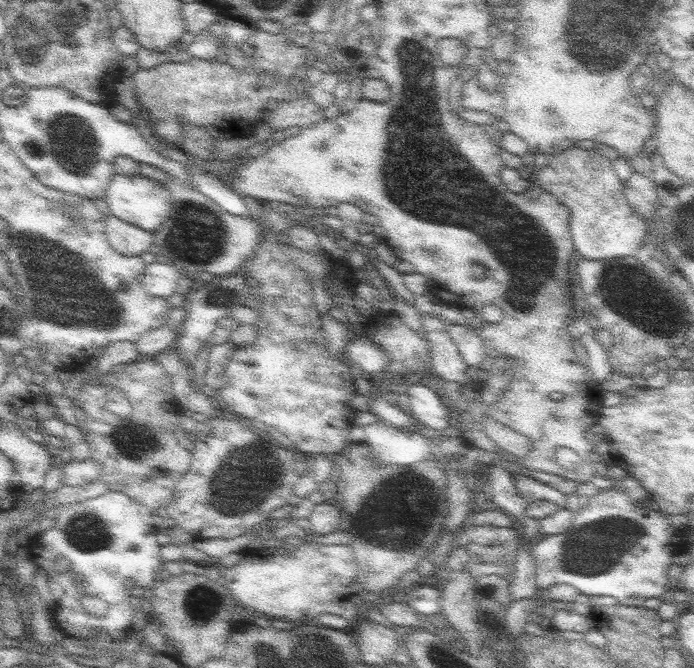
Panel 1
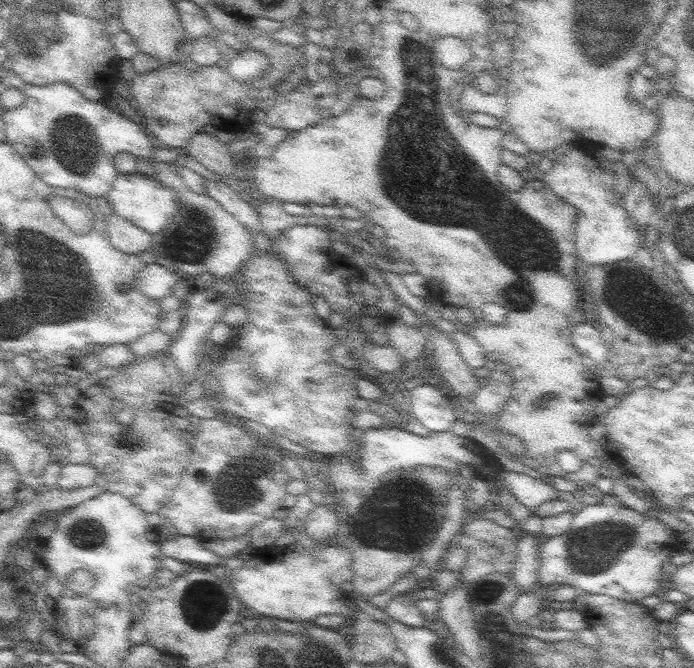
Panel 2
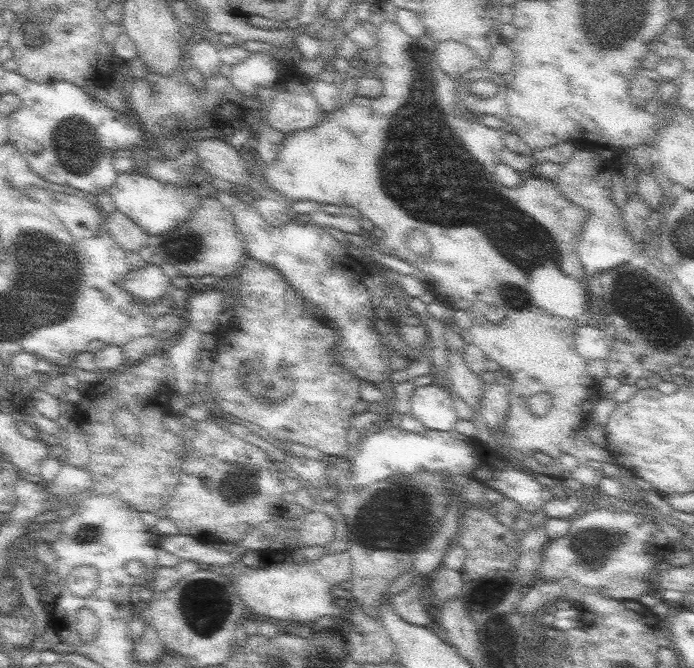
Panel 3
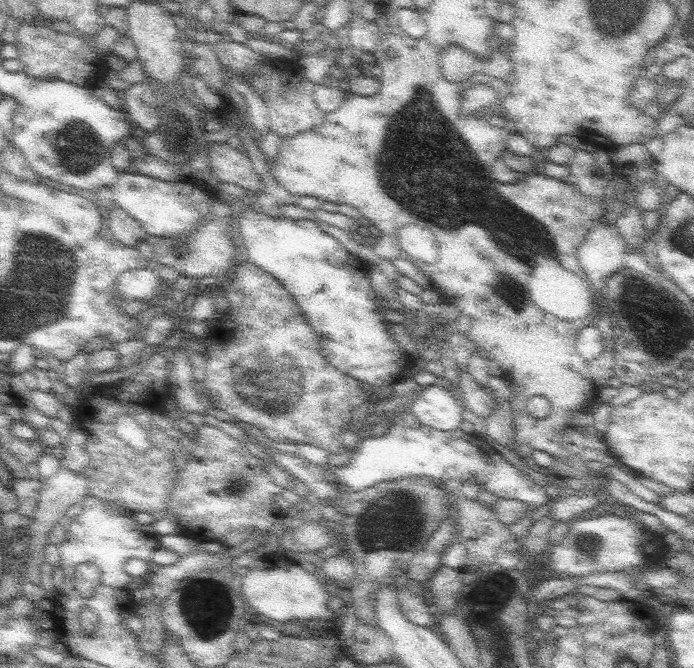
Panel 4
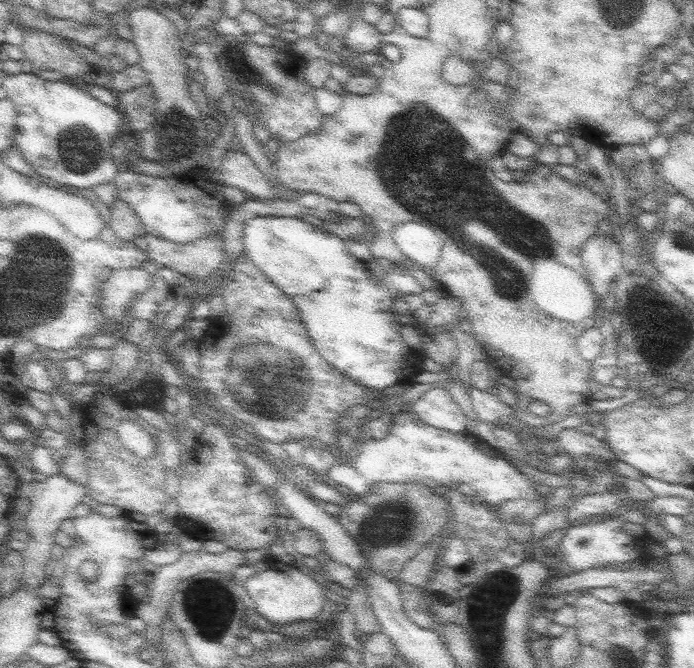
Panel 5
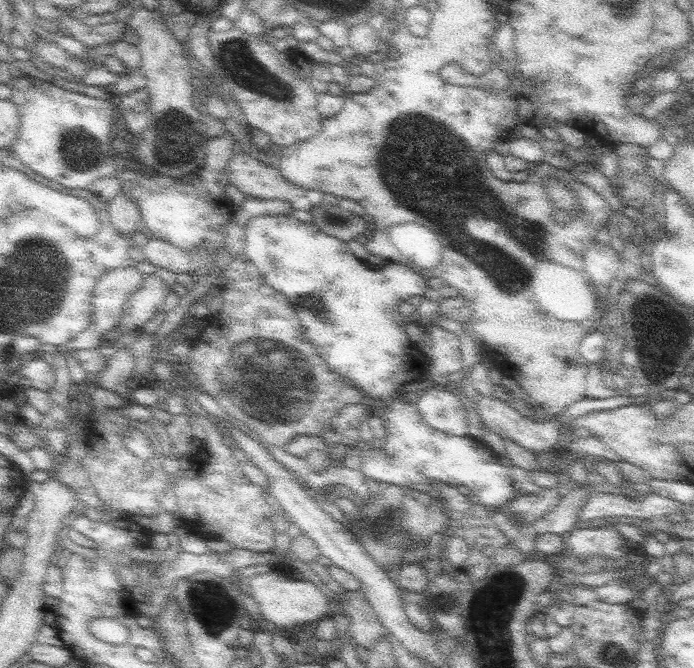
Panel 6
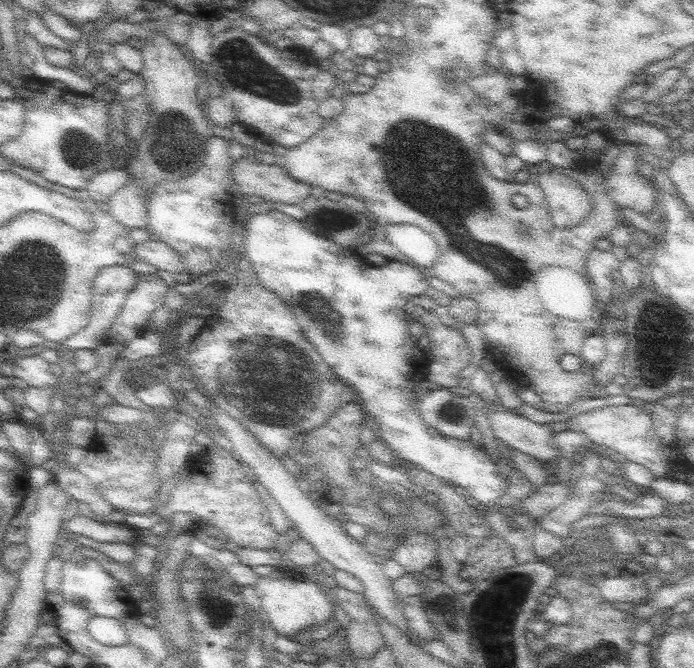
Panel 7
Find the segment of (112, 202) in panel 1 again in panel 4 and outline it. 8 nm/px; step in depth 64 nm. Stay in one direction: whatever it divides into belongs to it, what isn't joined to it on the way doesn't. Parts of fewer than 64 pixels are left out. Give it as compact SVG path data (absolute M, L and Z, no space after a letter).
M133 170L119 172L119 178L111 186L111 192L115 206L125 214L131 214L131 218L135 218L149 236L177 236L193 230L201 220L211 216L209 206L213 200L219 198L217 194L203 190L203 186L193 180L165 182L147 174L137 174Z

